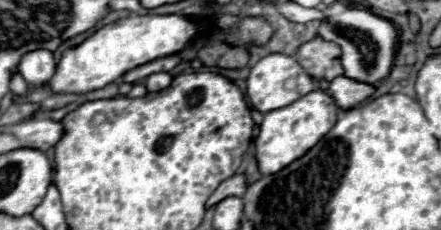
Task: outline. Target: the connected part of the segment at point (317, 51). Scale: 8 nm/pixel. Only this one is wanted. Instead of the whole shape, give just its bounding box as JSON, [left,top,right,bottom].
[296,35,344,81]

